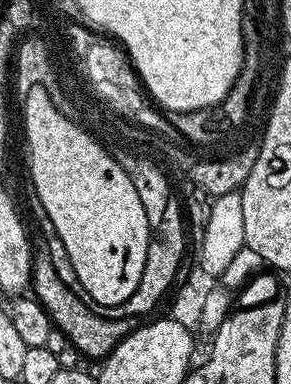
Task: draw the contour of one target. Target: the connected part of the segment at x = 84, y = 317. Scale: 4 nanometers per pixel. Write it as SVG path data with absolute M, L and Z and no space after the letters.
M39 242L39 254L31 254L31 282L34 297L50 316L54 329L59 330L80 350L91 358L106 359L121 340L125 340L136 329L135 318L110 318L108 322L91 322L91 307L78 293L67 294L63 286L59 286L59 278L51 274L51 258L47 258L47 246Z

